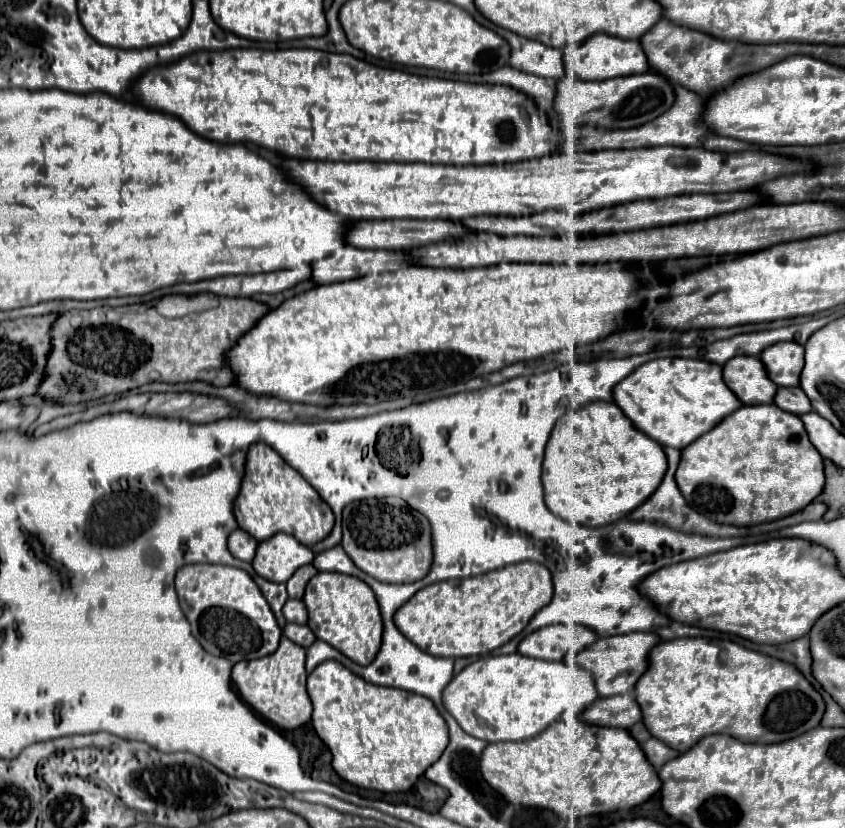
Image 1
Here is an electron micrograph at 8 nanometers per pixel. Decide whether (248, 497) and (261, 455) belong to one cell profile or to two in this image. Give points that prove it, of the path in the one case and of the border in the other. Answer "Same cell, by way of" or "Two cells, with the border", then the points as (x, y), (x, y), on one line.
Same cell, by way of (249, 474)

